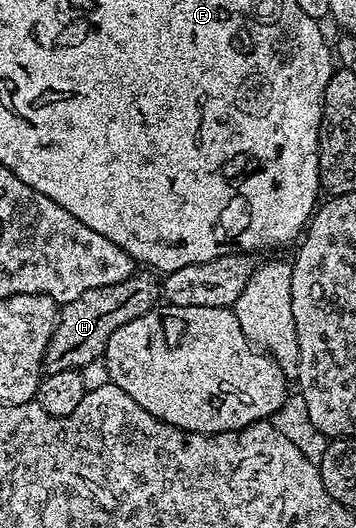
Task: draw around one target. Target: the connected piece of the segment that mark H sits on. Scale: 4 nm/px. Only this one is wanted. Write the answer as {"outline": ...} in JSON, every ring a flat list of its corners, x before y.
{"outline":[[136,273,123,281,117,281,117,285,89,289,89,293,81,293,77,301,62,304,59,320,43,358,44,372,61,373,65,369,78,369,89,365,89,361,104,358,109,337,117,333,121,325,141,317,160,302,160,280,154,274,143,274,147,275]]}

